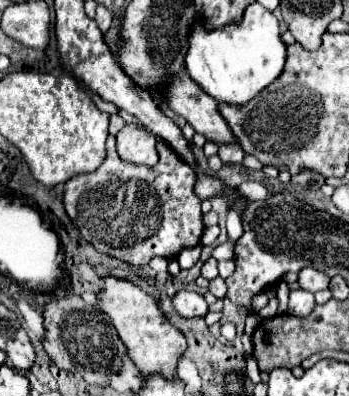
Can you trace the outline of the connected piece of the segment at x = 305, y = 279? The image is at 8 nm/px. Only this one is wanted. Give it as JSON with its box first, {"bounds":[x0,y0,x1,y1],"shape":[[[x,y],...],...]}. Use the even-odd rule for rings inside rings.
{"bounds":[299,268,329,292],"shape":[[[303,268],[299,272],[299,286],[307,292],[319,292],[329,286],[329,276],[315,270],[315,268]]]}

